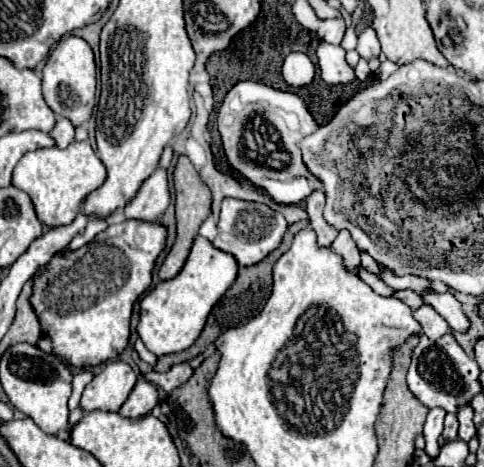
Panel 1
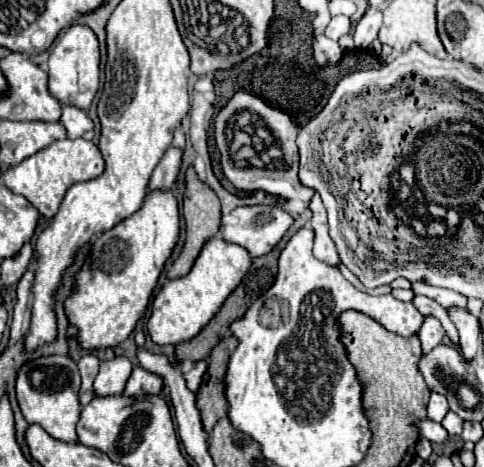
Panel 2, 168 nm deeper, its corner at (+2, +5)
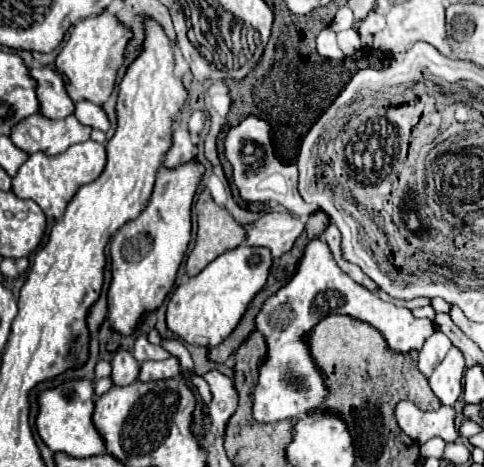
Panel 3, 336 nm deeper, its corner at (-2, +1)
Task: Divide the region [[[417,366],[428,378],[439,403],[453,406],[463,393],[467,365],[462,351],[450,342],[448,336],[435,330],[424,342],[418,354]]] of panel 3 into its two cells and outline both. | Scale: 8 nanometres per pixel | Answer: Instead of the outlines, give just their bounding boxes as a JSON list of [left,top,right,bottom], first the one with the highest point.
[[417,330,452,378],[428,344,466,406]]

